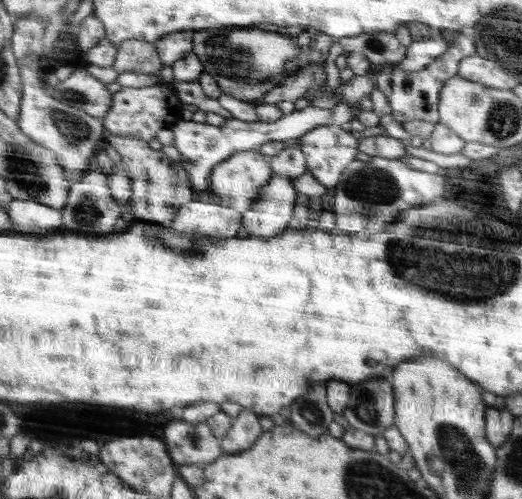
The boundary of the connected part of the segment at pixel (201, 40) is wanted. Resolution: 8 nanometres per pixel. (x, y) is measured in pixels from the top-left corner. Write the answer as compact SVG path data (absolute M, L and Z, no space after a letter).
M310 27L303 29L301 35L292 35L294 39L260 29L199 29L193 32L192 50L198 56L204 71L218 79L218 87L222 93L234 95L240 101L260 103L264 93L282 85L302 67L320 65L324 67L324 71L326 69L332 38Z

